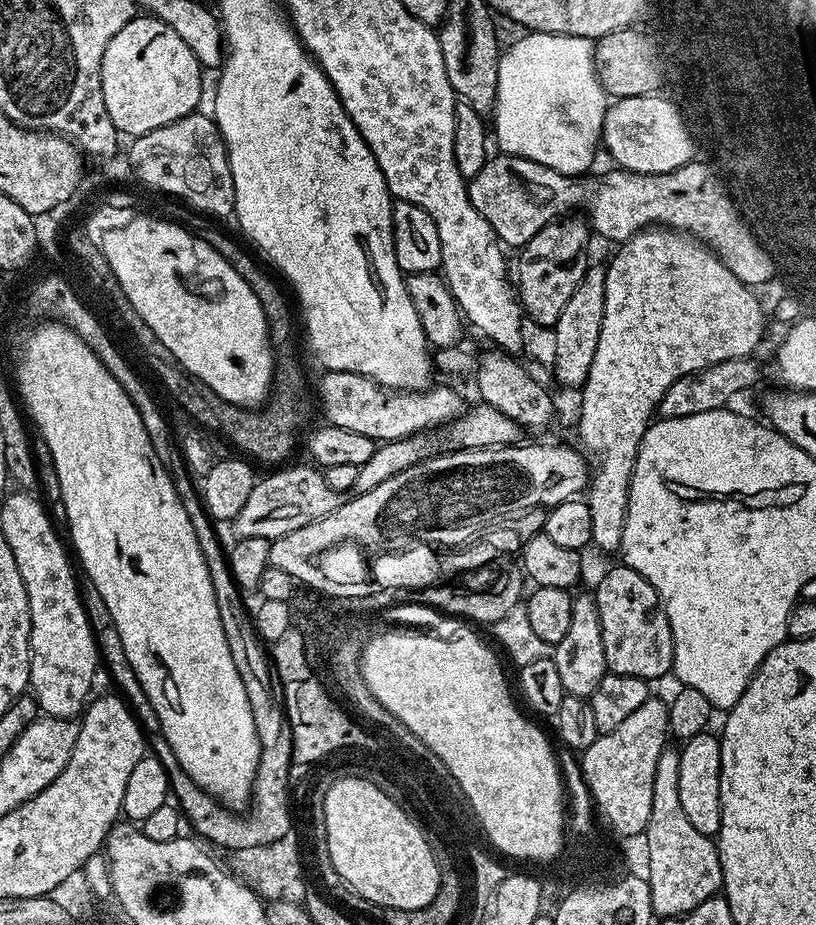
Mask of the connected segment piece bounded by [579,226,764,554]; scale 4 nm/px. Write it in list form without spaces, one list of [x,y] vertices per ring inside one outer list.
[[[653,226],[647,230],[641,230],[629,240],[623,241],[619,245],[616,257],[606,264],[605,274],[605,313],[602,316],[601,333],[598,335],[597,353],[590,365],[590,372],[587,383],[582,388],[584,397],[580,400],[580,444],[579,447],[586,453],[586,459],[590,469],[588,486],[586,489],[586,499],[590,508],[590,526],[592,527],[592,544],[600,547],[604,552],[619,553],[622,542],[622,530],[626,520],[626,510],[628,509],[628,486],[632,481],[632,471],[636,465],[636,455],[640,449],[640,443],[644,437],[644,432],[648,429],[654,413],[659,409],[662,402],[662,394],[678,378],[683,376],[693,376],[695,372],[706,370],[718,362],[727,360],[743,360],[751,357],[755,350],[762,332],[764,316],[760,313],[760,300],[755,296],[753,289],[749,285],[743,284],[729,268],[718,259],[716,253],[711,248],[697,242],[693,237],[675,230],[669,230],[663,226]]]

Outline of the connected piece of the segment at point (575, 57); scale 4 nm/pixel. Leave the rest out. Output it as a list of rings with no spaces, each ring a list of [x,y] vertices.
[[[529,31],[524,34],[521,40],[516,40],[512,45],[505,47],[500,54],[498,62],[498,86],[496,87],[496,106],[490,116],[490,124],[494,129],[494,140],[500,143],[499,151],[509,156],[521,156],[530,158],[530,162],[538,162],[550,170],[558,170],[567,176],[579,177],[592,164],[592,159],[596,156],[596,144],[601,143],[604,130],[604,118],[608,113],[610,97],[600,84],[600,78],[596,74],[596,58],[594,55],[593,41],[581,36],[556,36],[552,32]]]

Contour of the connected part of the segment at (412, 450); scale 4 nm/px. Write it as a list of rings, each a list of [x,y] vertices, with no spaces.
[[[476,402],[472,409],[461,411],[455,420],[449,420],[439,430],[420,432],[416,436],[405,439],[385,441],[381,443],[370,461],[363,464],[358,470],[353,489],[356,492],[369,492],[381,485],[394,474],[409,469],[418,462],[428,460],[431,456],[439,456],[445,450],[459,450],[462,448],[502,448],[521,443],[522,429],[514,423],[502,410],[494,410],[489,404]]]

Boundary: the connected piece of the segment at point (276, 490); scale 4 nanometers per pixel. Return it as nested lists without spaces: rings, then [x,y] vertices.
[[[312,464],[289,466],[271,471],[274,473],[257,479],[250,497],[232,522],[238,538],[262,537],[271,542],[283,534],[325,517],[342,503],[341,493],[331,488],[325,473],[319,467]]]

